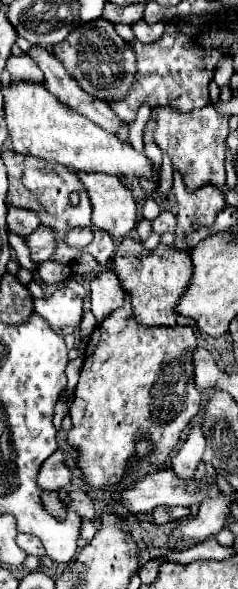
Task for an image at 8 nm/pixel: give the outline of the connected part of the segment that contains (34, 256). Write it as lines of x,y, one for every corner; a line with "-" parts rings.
40,225
36,229
36,233
26,237
26,245
30,249
32,263
42,263
42,261
48,261
52,257
54,245
56,245
56,237
54,237
52,229
46,229
44,225

